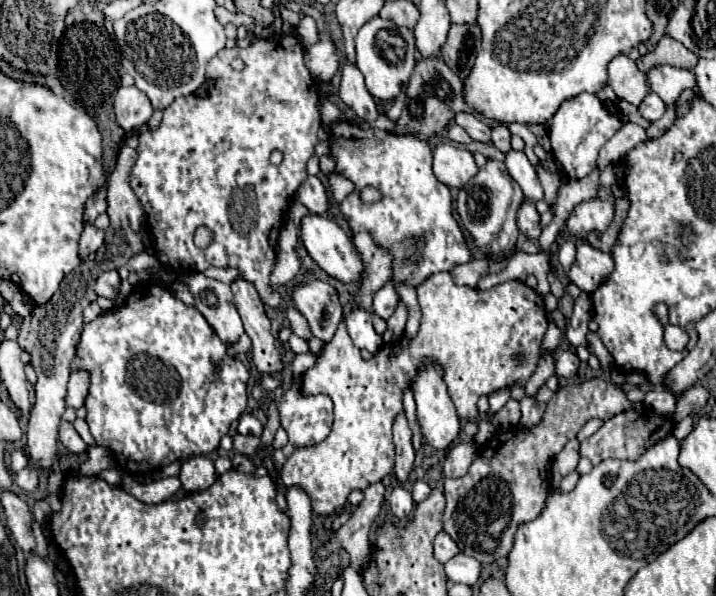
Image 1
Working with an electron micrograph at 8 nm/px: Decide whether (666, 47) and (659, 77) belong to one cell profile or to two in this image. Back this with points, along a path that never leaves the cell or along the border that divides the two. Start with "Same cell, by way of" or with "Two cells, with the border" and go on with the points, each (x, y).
Two cells, with the border (647, 73), (650, 70), (652, 70), (652, 68), (657, 68), (658, 66), (663, 65), (670, 65), (674, 68), (681, 68), (694, 71)

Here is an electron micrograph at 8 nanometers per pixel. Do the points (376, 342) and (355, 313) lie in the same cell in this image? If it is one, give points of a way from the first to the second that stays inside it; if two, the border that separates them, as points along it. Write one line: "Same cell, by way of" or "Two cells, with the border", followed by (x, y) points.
Same cell, by way of (369, 336)

